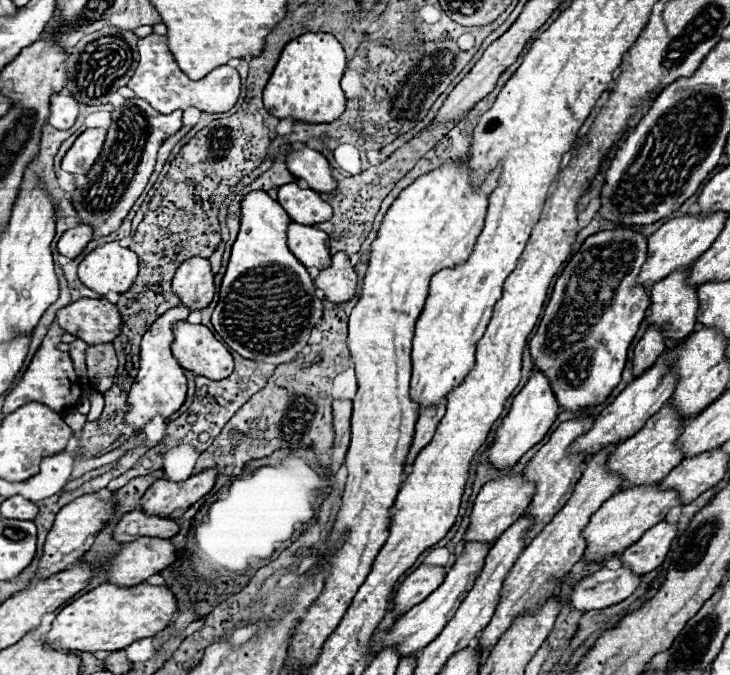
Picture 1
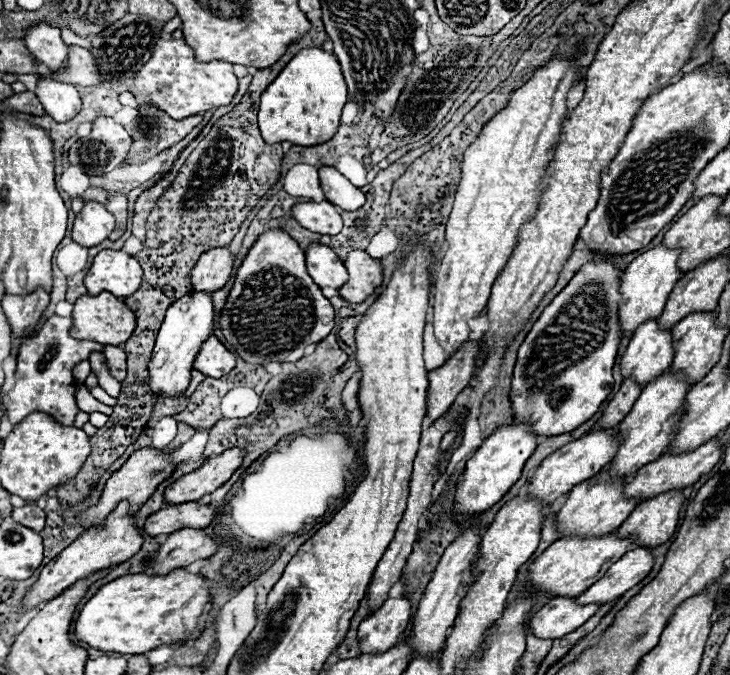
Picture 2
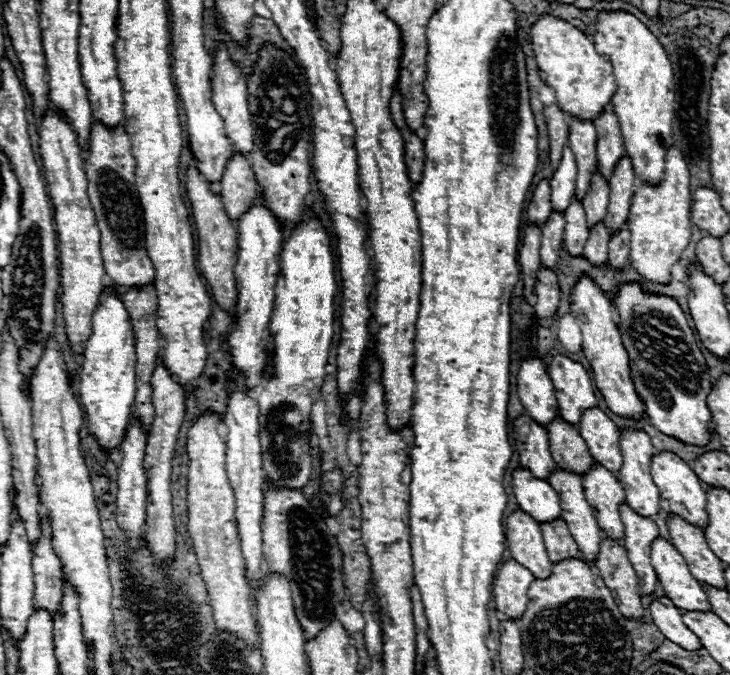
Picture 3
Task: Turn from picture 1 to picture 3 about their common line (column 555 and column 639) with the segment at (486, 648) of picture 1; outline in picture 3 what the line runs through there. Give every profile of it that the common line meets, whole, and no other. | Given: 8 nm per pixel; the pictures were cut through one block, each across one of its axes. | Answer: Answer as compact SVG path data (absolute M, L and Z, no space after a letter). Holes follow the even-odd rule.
M628 504L620 506L620 516L624 522L624 548L638 574L640 594L652 594L658 584L656 570L650 562L652 540L658 538L658 526L652 518L638 516Z

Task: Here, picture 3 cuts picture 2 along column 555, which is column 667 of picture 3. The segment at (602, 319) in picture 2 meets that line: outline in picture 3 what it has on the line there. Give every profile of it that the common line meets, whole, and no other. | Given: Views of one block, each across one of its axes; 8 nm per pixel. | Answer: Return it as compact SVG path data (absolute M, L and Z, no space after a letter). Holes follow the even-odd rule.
M622 284L616 296L616 312L620 314L618 328L630 356L634 386L646 402L648 422L662 434L684 444L706 446L710 442L712 422L706 400L712 392L712 380L706 358L678 302L664 296L648 296L640 284Z

